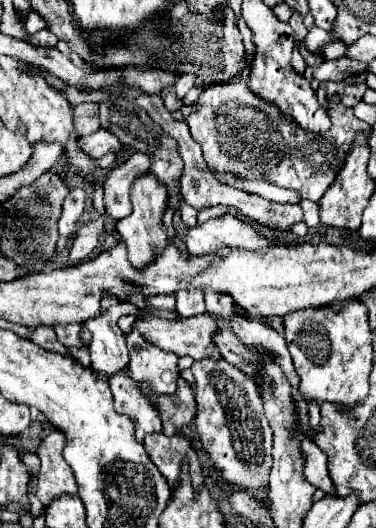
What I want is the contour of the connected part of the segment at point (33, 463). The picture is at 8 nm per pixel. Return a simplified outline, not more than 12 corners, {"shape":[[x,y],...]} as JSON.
{"shape":[[21,452],[23,464],[31,472],[31,488],[39,472],[40,459],[35,452]]}

